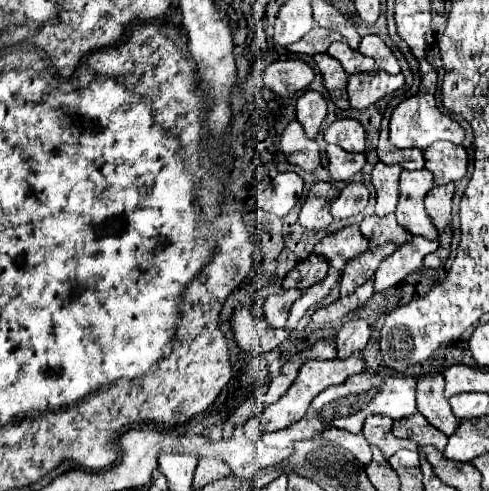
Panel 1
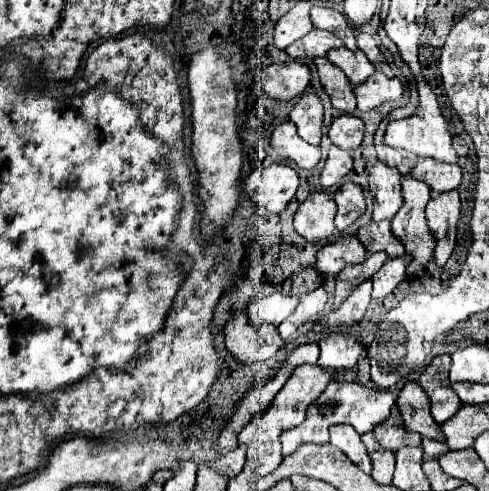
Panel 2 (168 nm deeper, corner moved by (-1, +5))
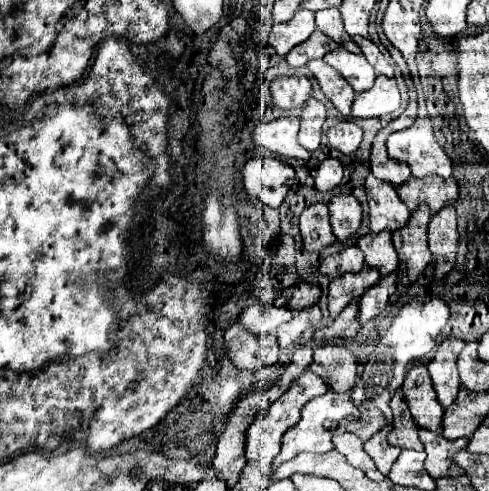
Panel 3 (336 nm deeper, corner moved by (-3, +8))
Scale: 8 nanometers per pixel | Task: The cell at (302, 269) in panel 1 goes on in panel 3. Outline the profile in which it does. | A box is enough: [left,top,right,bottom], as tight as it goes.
[284,282,320,310]

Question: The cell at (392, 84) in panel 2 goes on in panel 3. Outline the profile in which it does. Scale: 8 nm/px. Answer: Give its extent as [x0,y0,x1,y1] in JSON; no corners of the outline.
[352,76,400,118]

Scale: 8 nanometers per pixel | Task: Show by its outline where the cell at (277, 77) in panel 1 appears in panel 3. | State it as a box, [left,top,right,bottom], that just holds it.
[270,76,312,110]

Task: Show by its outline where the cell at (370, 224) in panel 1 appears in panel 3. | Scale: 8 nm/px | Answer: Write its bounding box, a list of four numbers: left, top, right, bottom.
[358,232,398,276]

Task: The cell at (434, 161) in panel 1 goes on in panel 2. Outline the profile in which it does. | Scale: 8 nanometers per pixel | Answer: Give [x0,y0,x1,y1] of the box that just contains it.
[410,159,462,193]

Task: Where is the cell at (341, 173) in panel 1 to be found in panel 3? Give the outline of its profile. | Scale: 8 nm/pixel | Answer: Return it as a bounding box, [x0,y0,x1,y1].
[314,158,342,192]

